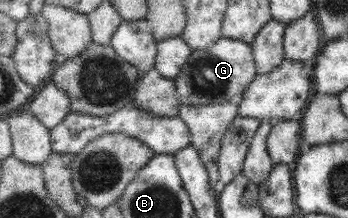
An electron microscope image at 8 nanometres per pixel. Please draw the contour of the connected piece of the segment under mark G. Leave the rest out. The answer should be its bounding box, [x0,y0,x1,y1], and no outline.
[173,36,256,105]

